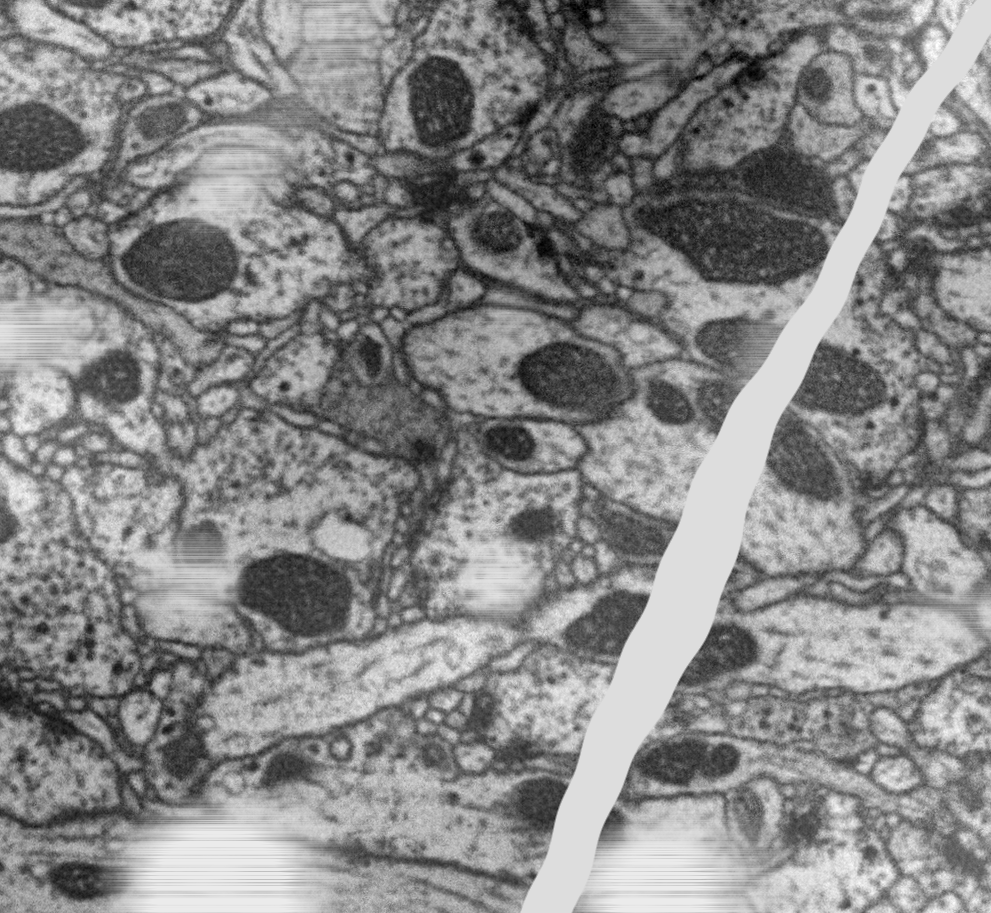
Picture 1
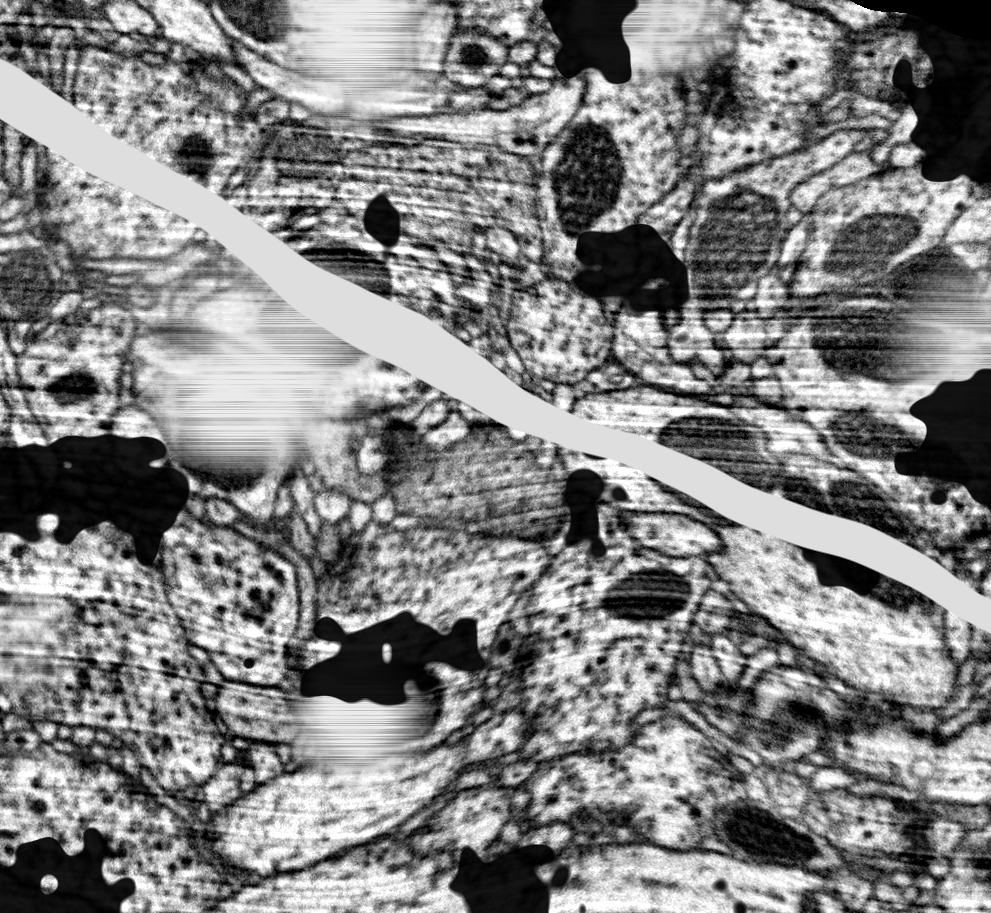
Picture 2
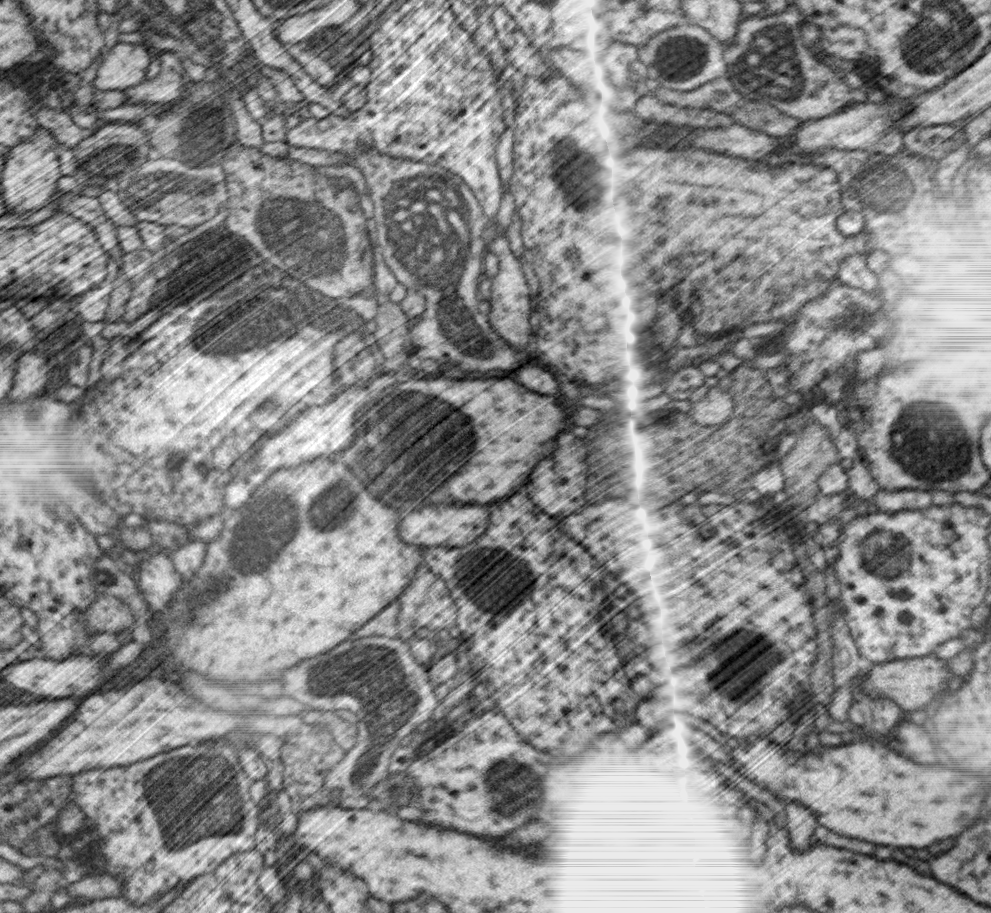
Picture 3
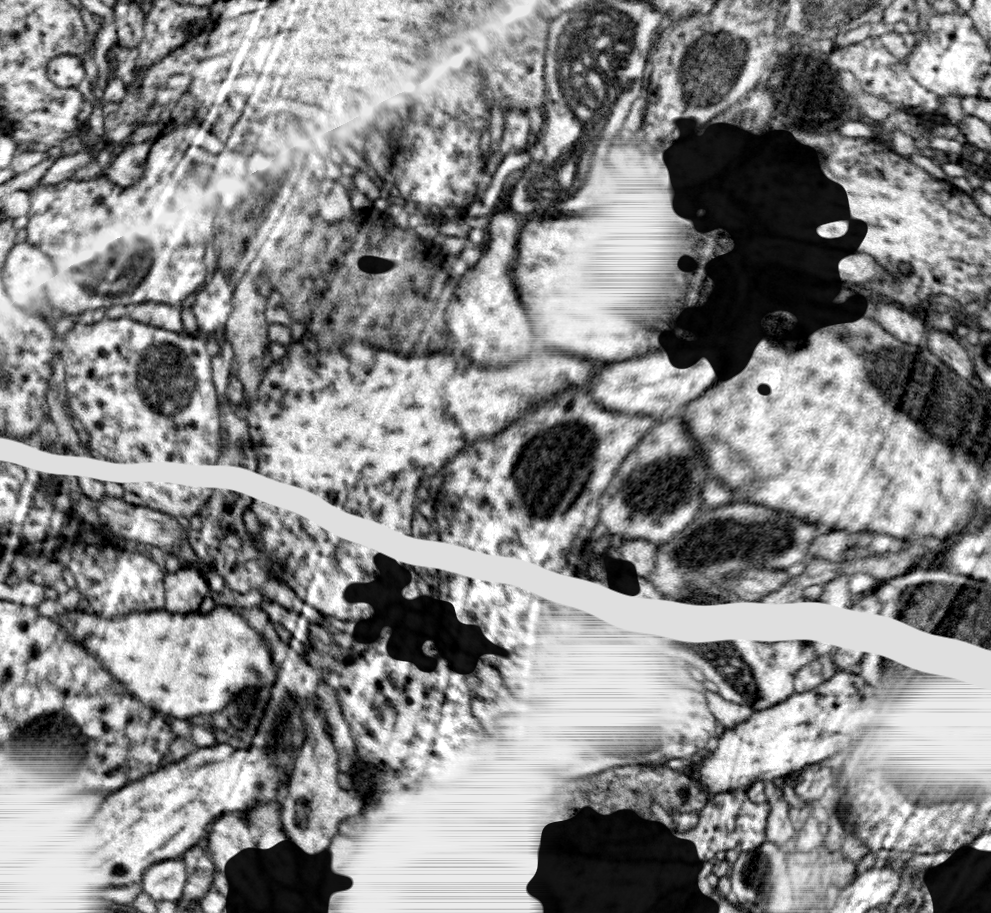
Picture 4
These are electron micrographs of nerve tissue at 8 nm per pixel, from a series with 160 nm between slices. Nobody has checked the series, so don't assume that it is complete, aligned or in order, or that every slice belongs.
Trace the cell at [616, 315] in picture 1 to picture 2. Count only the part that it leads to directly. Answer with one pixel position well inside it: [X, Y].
[788, 436]

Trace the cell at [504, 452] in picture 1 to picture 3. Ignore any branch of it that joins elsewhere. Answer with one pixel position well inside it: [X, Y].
[451, 526]

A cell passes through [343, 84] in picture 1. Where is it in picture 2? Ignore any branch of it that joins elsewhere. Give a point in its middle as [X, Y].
[421, 96]

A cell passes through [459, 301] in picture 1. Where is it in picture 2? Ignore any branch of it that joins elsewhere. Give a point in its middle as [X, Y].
[610, 377]

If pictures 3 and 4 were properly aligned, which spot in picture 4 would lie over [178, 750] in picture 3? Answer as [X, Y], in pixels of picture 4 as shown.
[961, 575]

